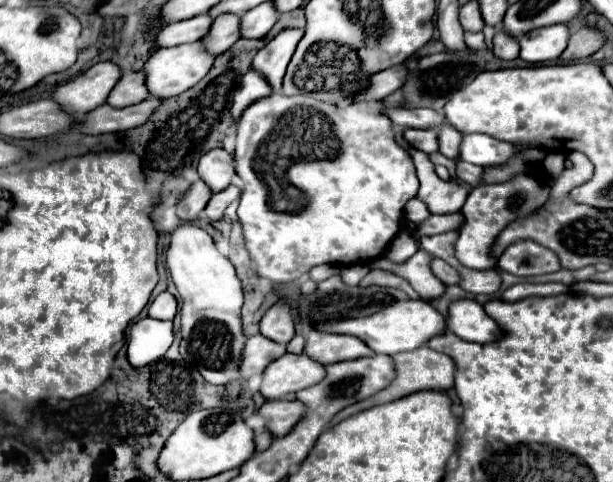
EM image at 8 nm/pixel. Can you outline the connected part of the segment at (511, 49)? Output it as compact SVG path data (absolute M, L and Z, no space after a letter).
M498 31L494 35L494 55L504 61L512 61L518 57L518 39L506 37L506 33Z

